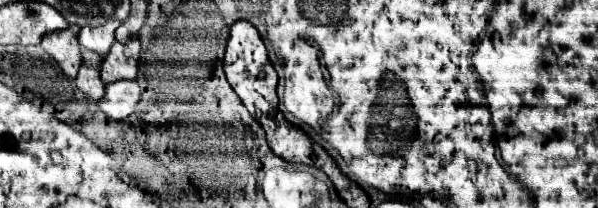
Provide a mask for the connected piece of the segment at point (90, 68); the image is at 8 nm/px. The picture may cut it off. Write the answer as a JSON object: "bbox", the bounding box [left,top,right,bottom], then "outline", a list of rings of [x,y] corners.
{"bbox":[74,54,104,100],"outline":[[[96,54],[94,62],[86,62],[80,66],[78,76],[74,80],[78,90],[82,90],[92,100],[102,98],[102,94],[104,94],[104,82],[98,78],[98,62],[100,62],[100,56]]]}

